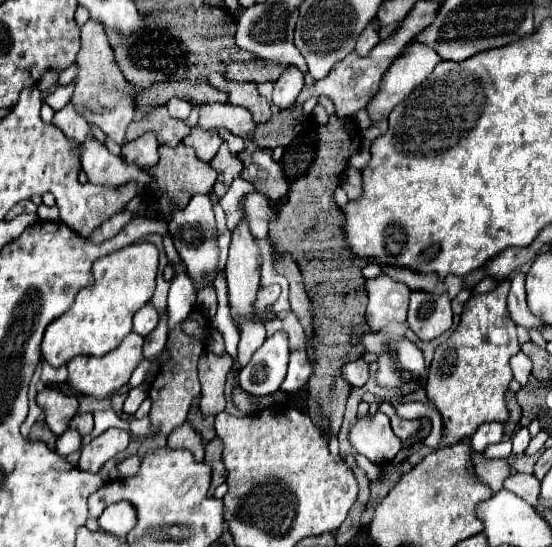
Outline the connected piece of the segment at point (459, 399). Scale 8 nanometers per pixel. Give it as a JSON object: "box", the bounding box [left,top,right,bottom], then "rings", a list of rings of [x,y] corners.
{"box":[425,280,519,448],"rings":[[[503,280],[493,292],[473,294],[461,314],[457,330],[433,356],[425,390],[427,398],[437,406],[443,418],[439,448],[451,448],[465,438],[471,438],[483,422],[503,424],[509,420],[509,410],[505,406],[505,392],[513,378],[509,358],[519,350],[519,342],[507,310],[507,292],[509,282]]]}

